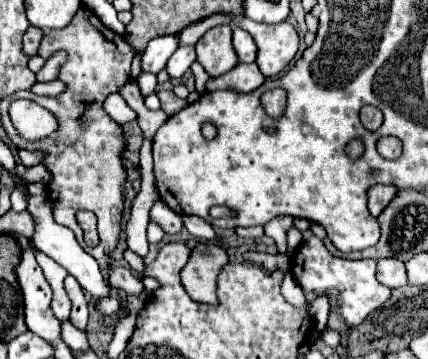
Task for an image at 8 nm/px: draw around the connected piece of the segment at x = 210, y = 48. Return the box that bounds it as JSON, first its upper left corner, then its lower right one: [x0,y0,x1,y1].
[197,26,239,76]

